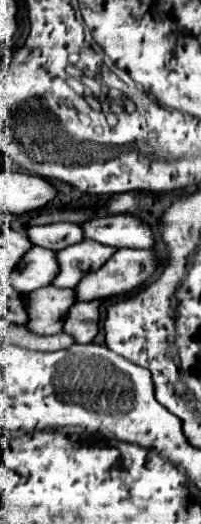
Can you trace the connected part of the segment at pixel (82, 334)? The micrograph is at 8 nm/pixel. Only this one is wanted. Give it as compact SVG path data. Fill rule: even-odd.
M101 299L87 301L87 303L75 303L71 311L67 313L63 331L75 337L77 343L91 343L95 335L99 333L99 309Z

